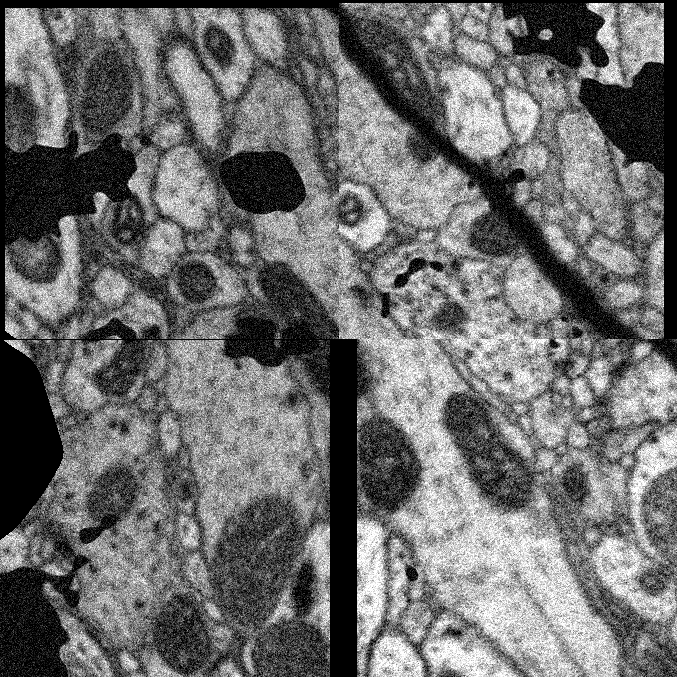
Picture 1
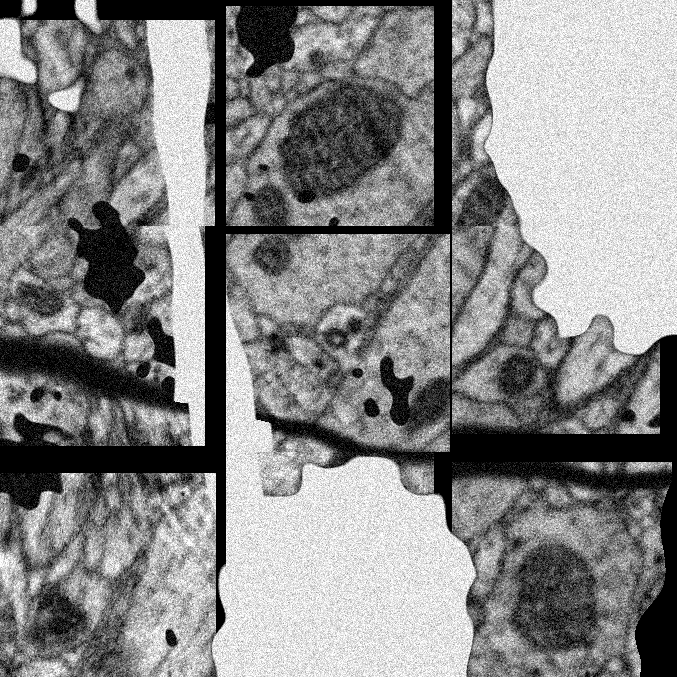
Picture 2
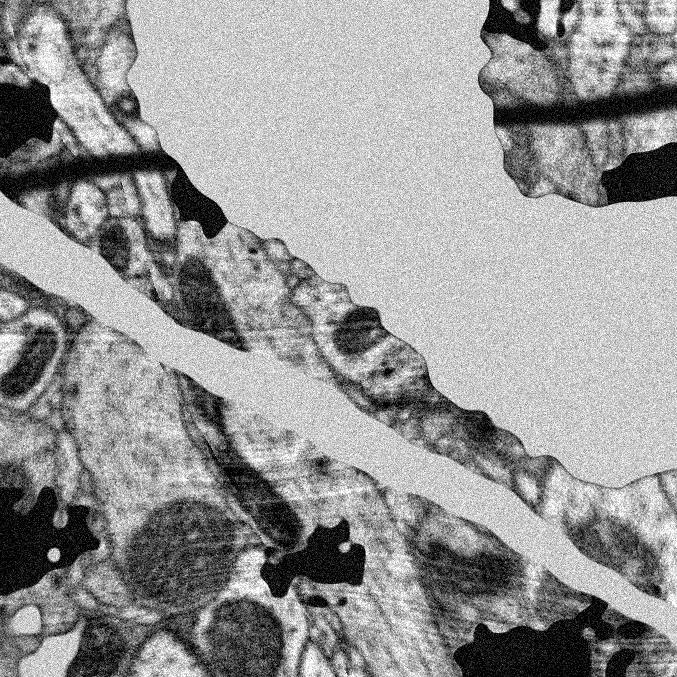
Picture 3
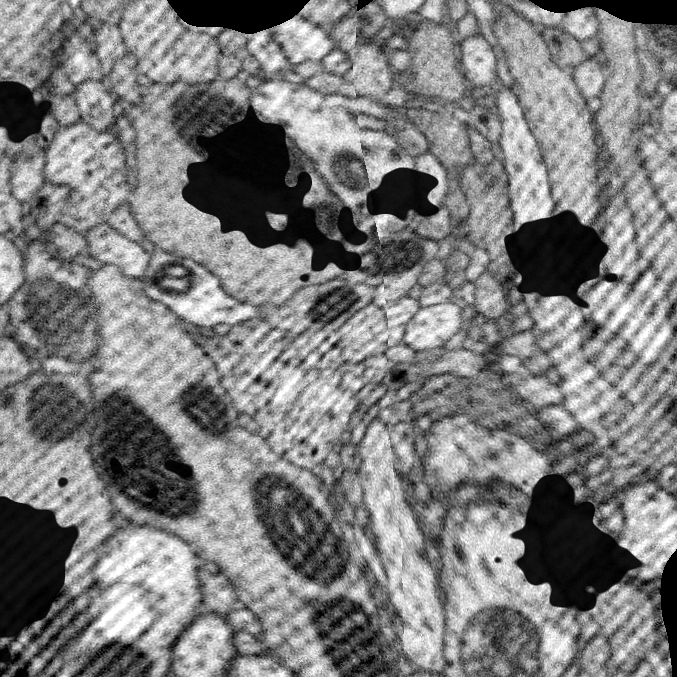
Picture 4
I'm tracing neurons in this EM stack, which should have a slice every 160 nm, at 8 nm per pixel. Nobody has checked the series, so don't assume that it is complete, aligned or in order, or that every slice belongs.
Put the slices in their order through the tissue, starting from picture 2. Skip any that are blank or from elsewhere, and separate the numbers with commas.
2, 3, 1, 4

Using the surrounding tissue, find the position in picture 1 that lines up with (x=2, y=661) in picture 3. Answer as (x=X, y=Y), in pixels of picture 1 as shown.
(x=111, y=612)

